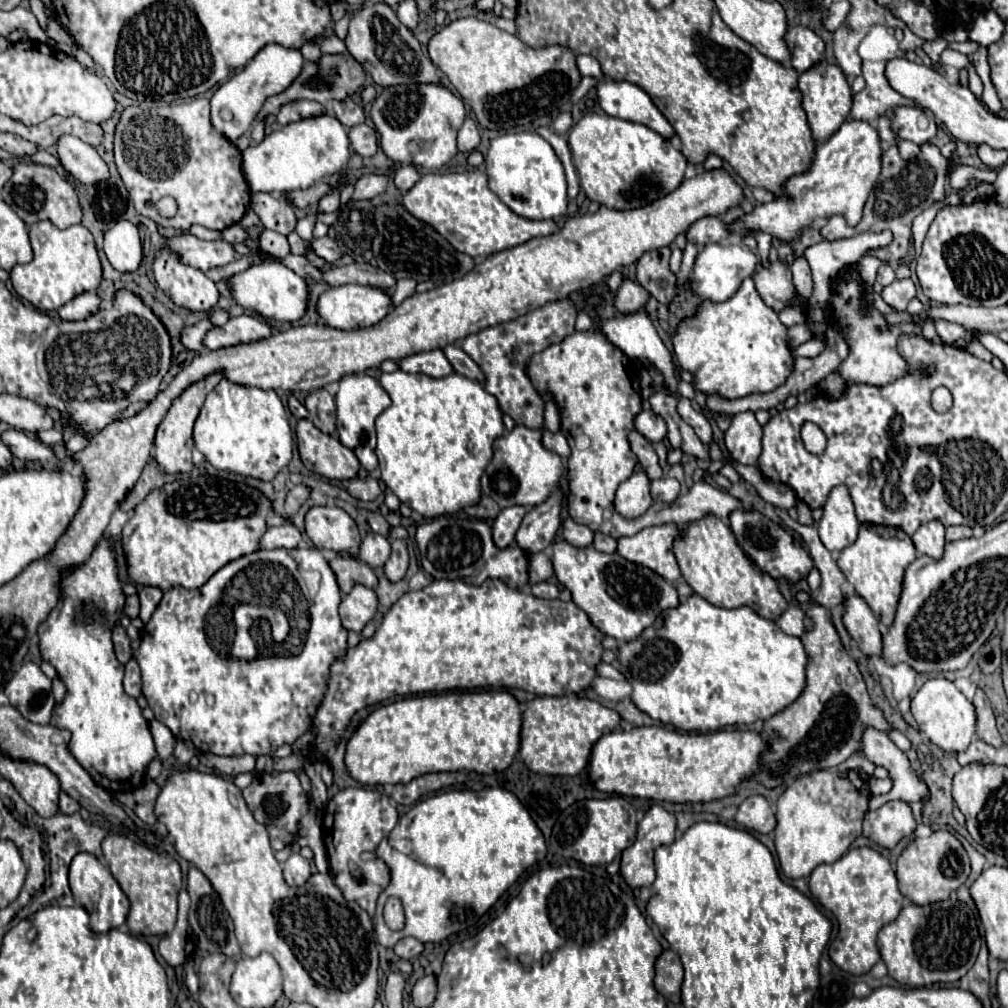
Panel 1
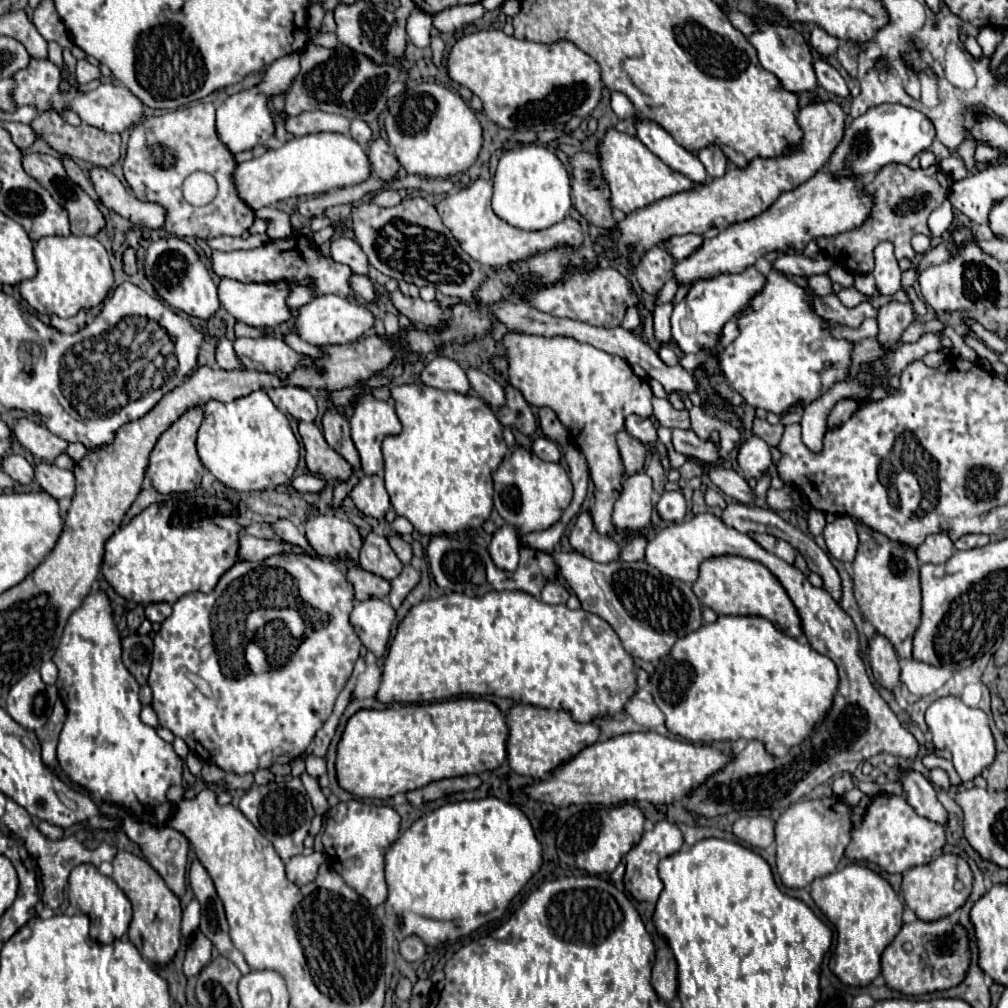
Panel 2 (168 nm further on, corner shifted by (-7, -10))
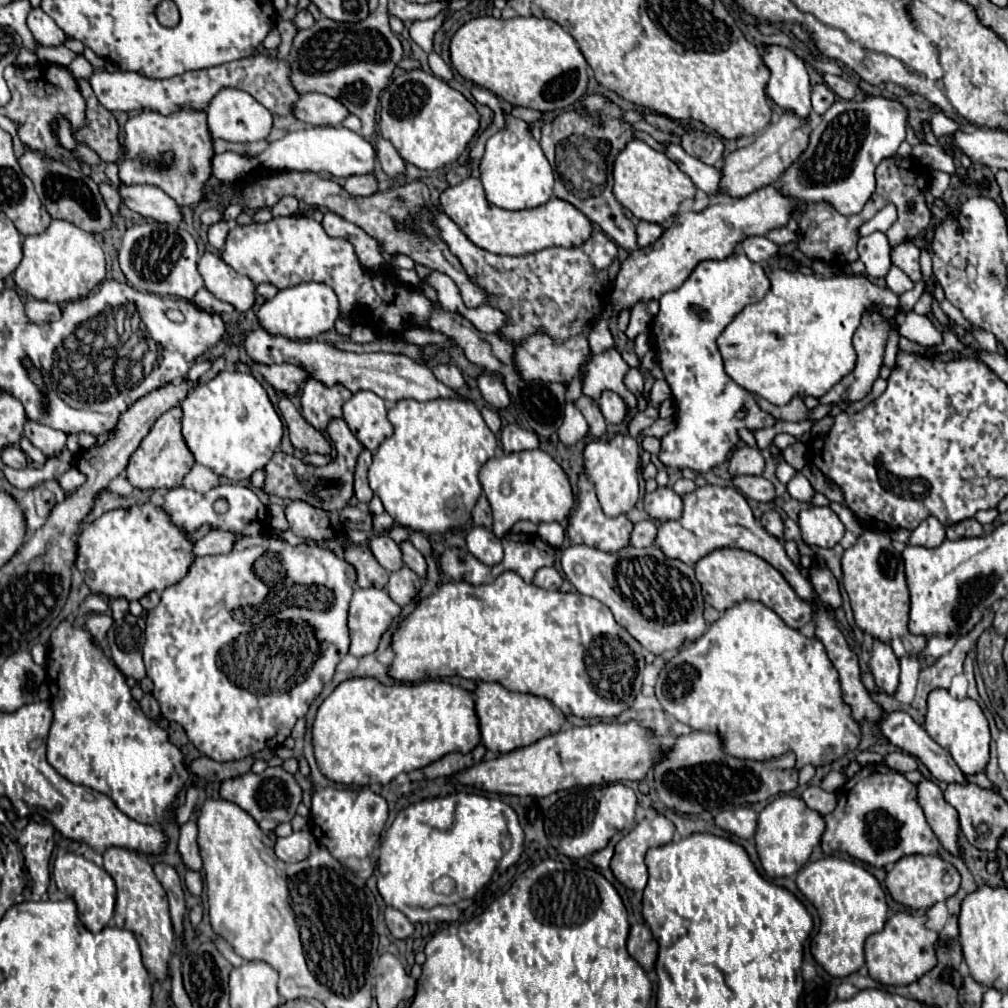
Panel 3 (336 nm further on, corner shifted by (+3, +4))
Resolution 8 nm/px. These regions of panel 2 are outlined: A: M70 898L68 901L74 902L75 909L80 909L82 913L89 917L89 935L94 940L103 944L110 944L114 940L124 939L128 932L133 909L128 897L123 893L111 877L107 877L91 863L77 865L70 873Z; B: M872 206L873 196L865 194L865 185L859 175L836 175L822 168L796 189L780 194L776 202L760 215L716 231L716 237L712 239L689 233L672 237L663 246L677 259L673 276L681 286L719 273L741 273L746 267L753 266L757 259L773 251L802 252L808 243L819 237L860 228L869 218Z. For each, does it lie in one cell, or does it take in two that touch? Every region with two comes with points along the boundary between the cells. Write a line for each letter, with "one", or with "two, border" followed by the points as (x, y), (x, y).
A: one
B: two, border (706, 236), (693, 253), (677, 261)

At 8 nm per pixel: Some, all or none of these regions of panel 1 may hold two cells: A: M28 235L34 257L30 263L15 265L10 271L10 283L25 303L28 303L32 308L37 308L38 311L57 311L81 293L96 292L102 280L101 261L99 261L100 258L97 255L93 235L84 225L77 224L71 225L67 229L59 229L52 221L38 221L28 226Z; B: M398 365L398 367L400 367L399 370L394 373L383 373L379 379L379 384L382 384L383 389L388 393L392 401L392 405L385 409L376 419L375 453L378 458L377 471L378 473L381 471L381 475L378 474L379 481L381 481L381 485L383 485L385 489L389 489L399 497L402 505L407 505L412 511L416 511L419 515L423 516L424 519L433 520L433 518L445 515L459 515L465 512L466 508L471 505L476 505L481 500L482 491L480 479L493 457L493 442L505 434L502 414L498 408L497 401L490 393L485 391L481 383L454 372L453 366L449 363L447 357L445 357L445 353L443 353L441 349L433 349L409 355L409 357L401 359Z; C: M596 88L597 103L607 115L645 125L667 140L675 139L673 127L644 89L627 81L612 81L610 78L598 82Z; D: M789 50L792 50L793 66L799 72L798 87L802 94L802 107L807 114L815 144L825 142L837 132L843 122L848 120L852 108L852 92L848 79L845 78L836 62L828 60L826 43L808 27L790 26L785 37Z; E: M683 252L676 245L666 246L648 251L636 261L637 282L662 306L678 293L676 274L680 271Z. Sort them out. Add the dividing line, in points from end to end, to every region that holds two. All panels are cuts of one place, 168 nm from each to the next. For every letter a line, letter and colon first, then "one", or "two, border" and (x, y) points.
A: one
B: two, border (400, 367), (407, 372), (421, 372), (434, 378), (453, 372)
C: one
D: two, border (827, 60), (823, 60), (799, 74)
E: two, border (671, 247), (668, 268), (675, 274)

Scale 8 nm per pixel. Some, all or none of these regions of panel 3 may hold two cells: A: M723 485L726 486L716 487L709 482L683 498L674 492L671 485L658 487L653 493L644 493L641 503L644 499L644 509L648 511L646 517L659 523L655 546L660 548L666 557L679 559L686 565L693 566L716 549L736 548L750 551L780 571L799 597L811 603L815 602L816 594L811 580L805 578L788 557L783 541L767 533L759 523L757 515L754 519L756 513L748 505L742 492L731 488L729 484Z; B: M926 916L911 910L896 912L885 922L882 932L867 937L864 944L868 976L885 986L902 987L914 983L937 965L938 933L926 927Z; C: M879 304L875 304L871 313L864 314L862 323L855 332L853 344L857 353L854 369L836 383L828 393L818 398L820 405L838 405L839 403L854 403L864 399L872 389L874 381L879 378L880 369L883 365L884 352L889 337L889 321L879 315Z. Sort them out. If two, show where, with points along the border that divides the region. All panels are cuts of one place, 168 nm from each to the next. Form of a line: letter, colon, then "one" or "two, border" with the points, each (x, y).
A: two, border (683, 498), (680, 516), (674, 520), (666, 520), (659, 523)
B: one
C: one

